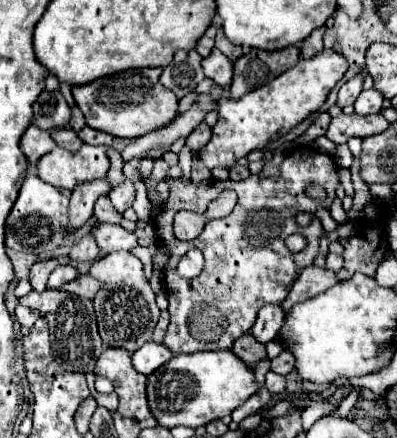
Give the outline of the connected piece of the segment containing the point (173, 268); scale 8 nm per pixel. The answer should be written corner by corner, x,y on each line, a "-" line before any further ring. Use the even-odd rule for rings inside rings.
297,148
291,152
279,166
279,178
265,178
261,174
253,174
247,180
213,180
211,186
197,186
191,180
173,178
169,200
161,206
157,218
153,218
153,228
157,240
165,246
169,254
169,262
163,268
163,282
169,296
169,314
171,322
165,334
165,346
173,354
191,354
203,350
223,350
231,348
233,342
247,334
253,326
257,312
265,304
281,304
289,294
297,274
311,266
319,252
319,238
323,234
321,220
313,216
309,226
297,224
299,212
315,214
317,206
329,208
335,198
335,186
339,184
339,168
331,156
321,154
317,150
303,152
-
311,184
321,184
327,192
325,202
313,200
307,196
305,188
-
223,190
235,190
239,200
235,210
217,220
209,220
199,234
199,238
191,242
181,242
173,236
173,216
179,210
191,210
203,214
211,200
215,200
-
291,234
303,234
309,244
303,252
289,252
285,246
285,238
-
191,248
197,248
205,256
205,266
197,278
181,278
177,274
177,262

